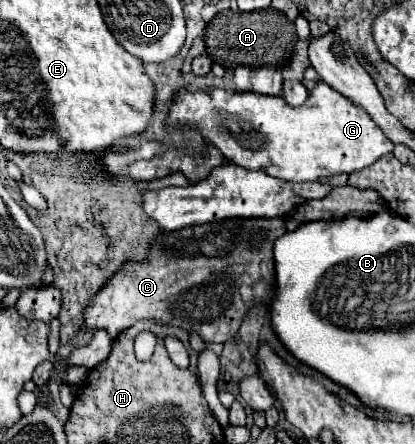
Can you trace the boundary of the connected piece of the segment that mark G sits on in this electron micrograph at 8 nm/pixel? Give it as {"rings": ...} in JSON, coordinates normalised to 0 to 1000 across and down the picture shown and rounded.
{"rings":[[[776,180],[718,243],[699,243],[680,216],[627,216],[612,207],[554,212],[525,198],[506,207],[434,207],[410,239],[405,279],[472,279],[487,293],[487,306],[506,315],[540,347],[540,356],[569,365],[593,383],[631,383],[651,396],[704,410],[747,410],[824,387],[843,392],[901,369],[916,351],[945,342],[949,333],[949,324],[916,297],[911,279],[887,261],[887,252],[863,243],[819,207],[805,207],[805,198]]]}

